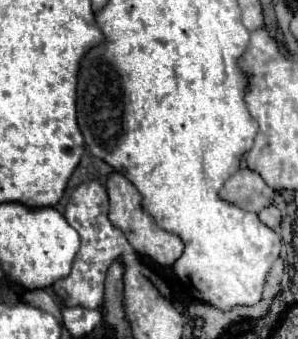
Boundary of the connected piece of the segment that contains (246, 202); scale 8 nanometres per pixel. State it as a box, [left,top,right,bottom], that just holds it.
[219,168,275,212]

